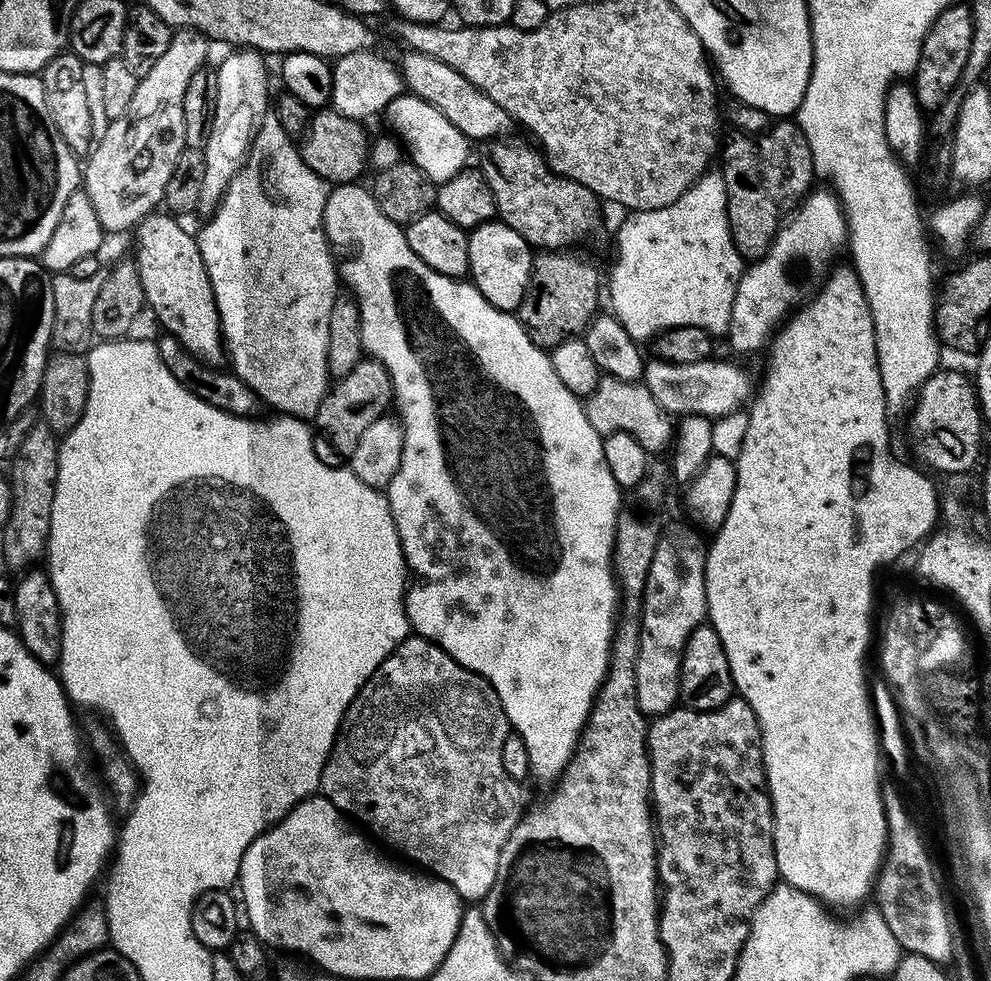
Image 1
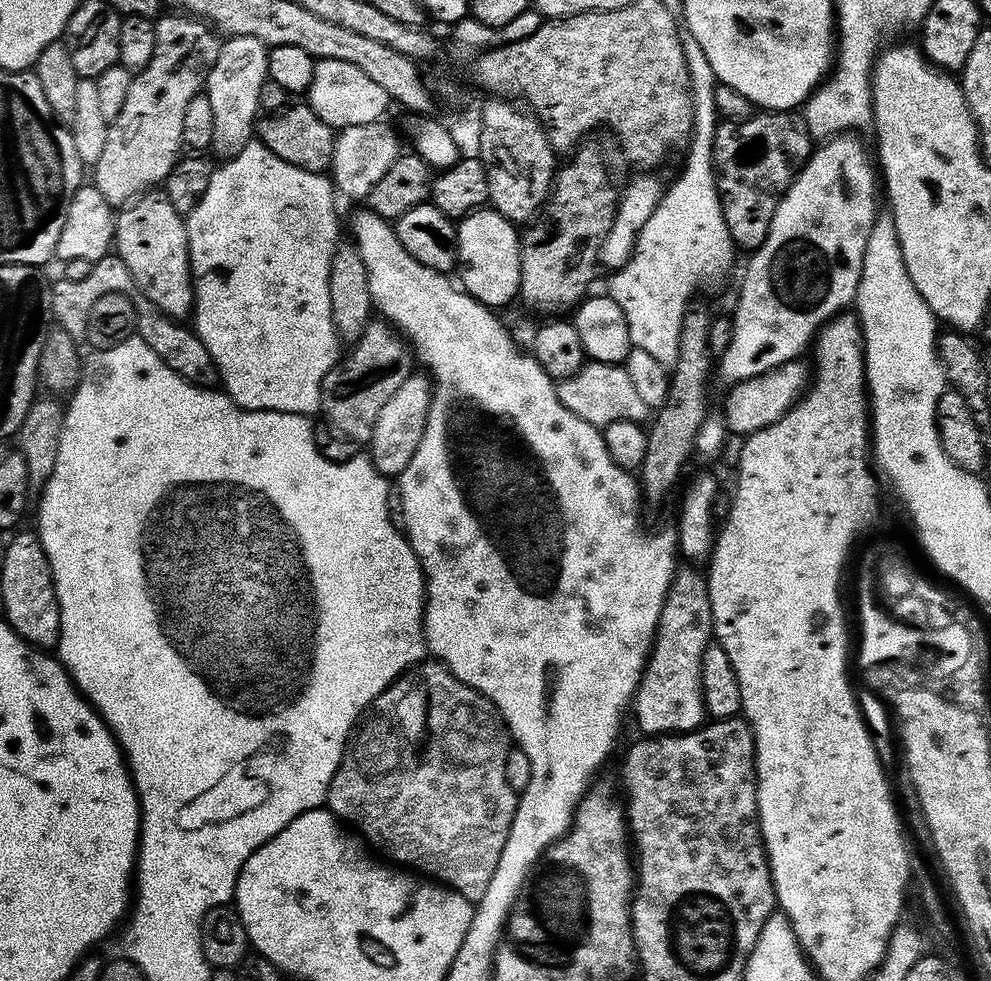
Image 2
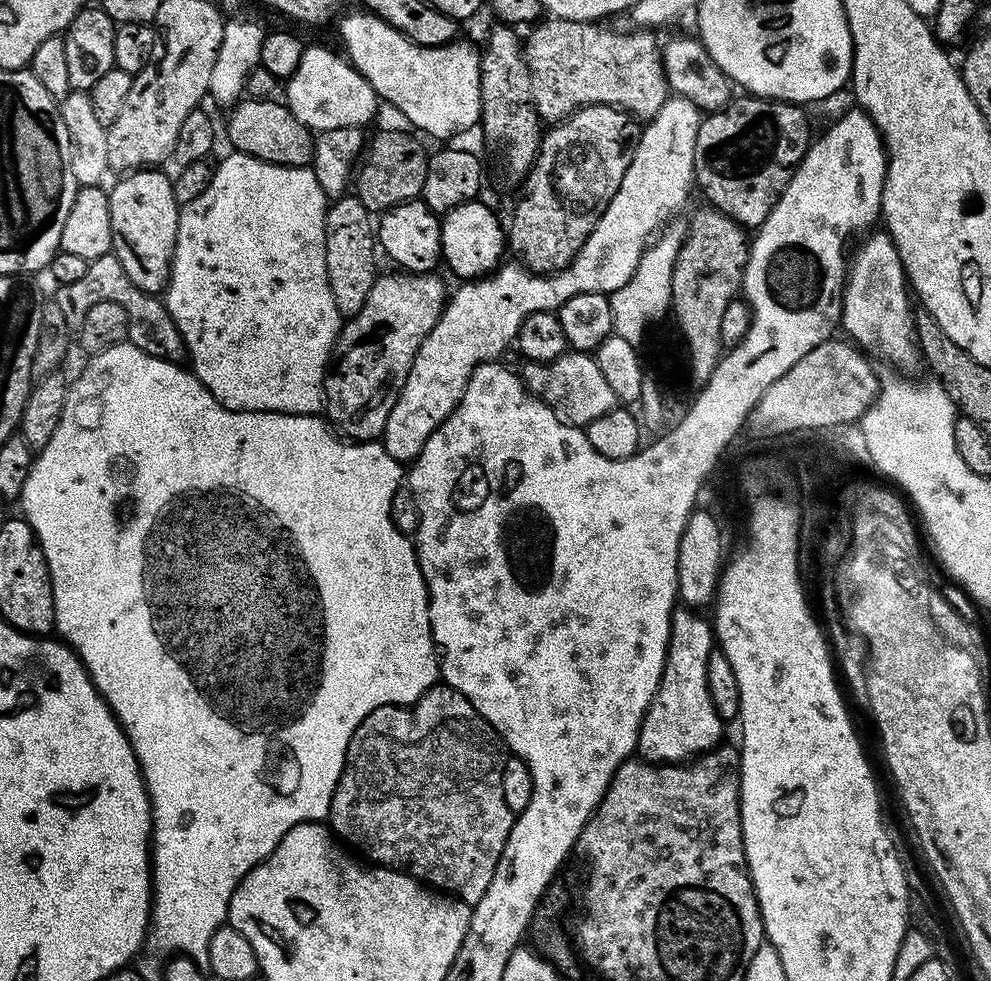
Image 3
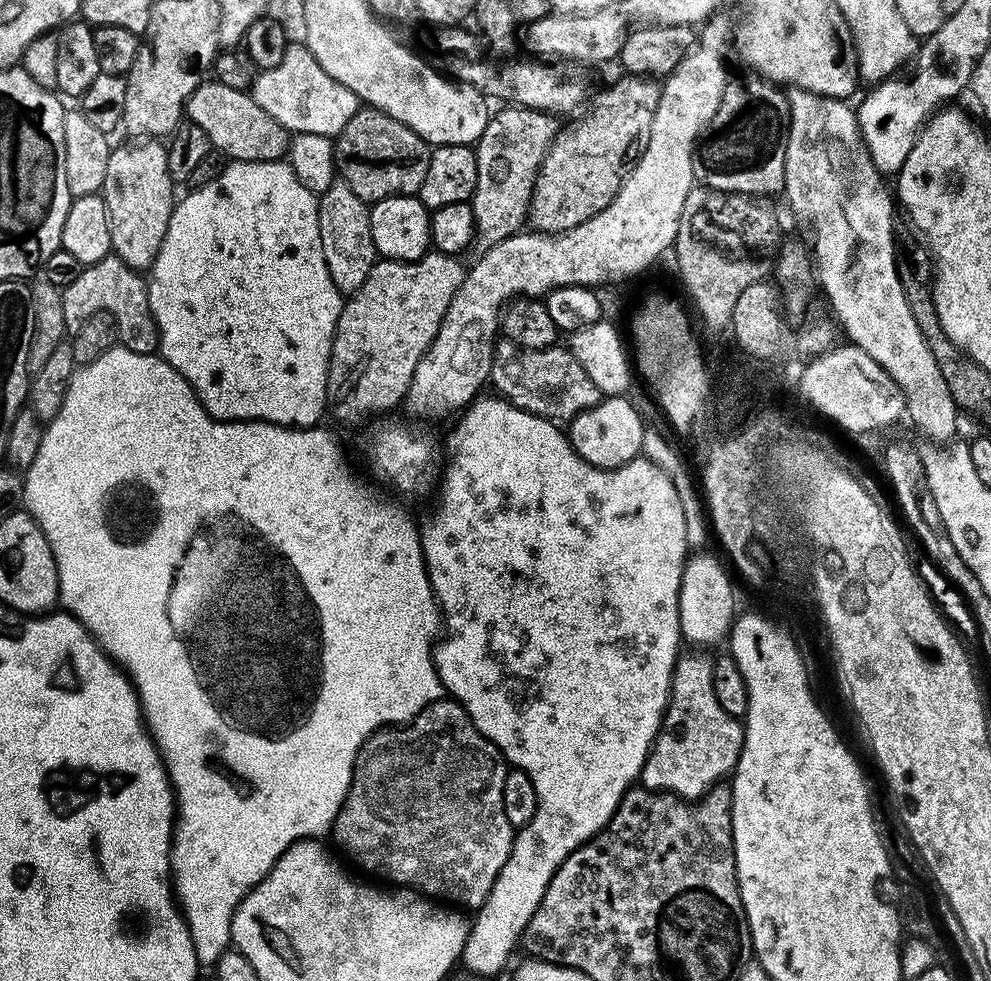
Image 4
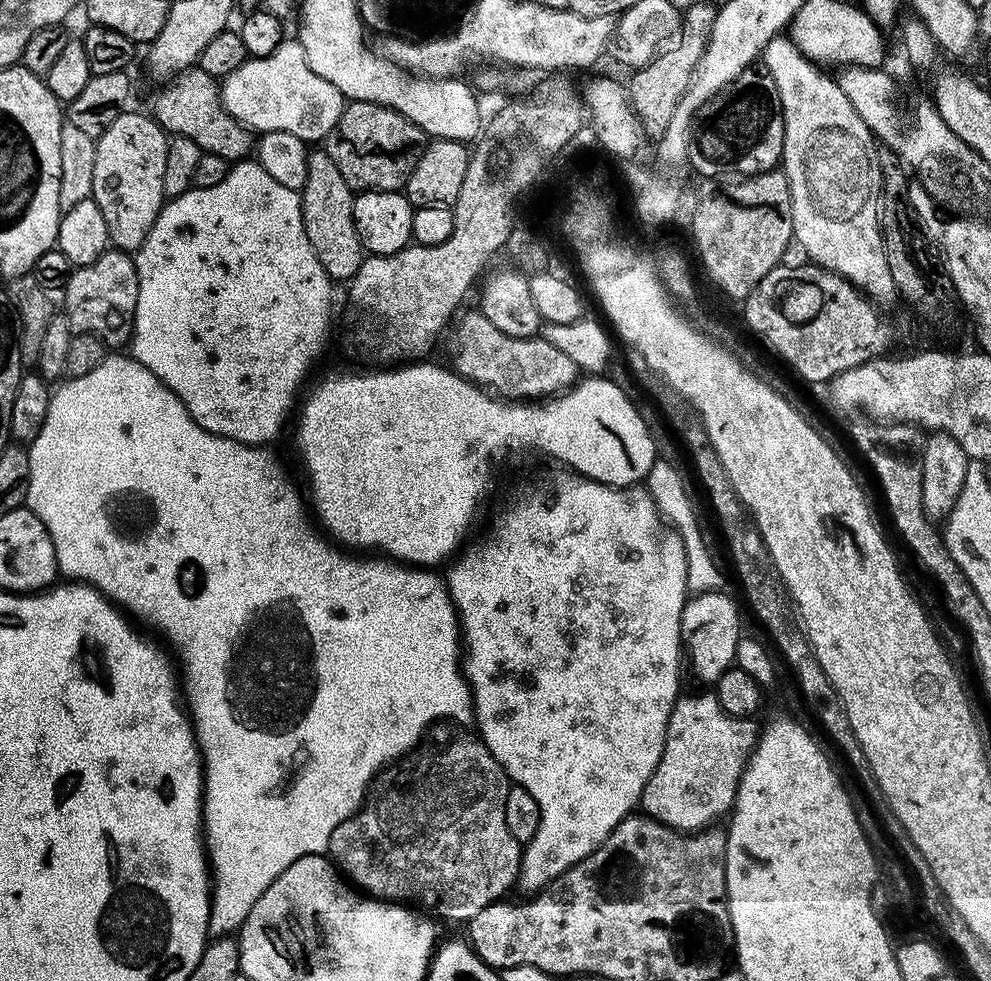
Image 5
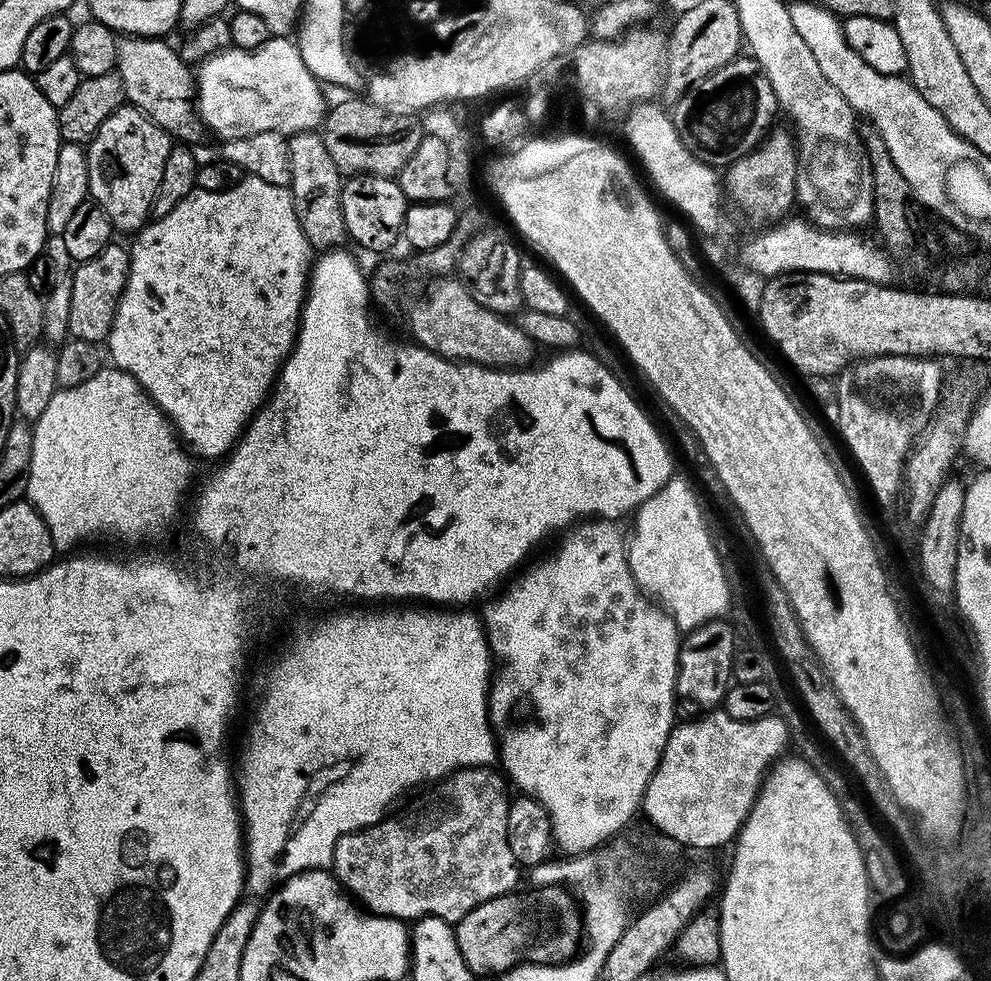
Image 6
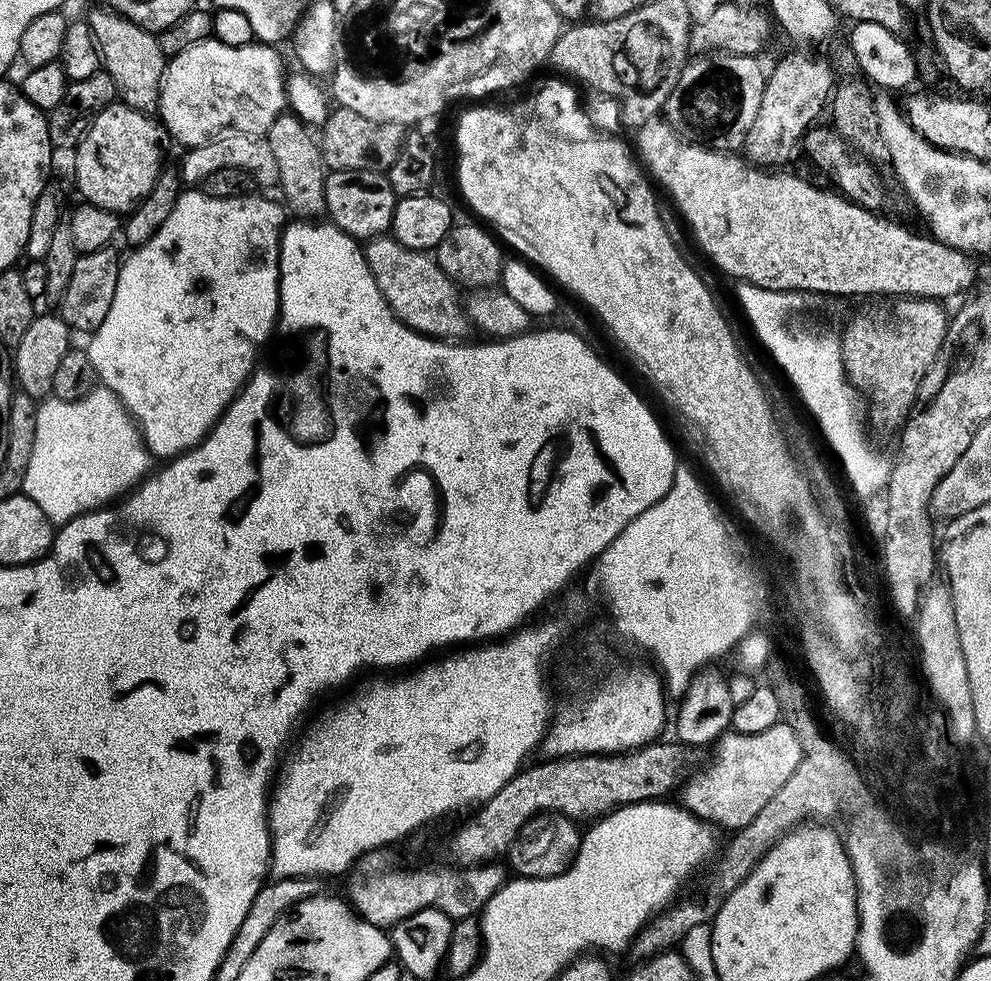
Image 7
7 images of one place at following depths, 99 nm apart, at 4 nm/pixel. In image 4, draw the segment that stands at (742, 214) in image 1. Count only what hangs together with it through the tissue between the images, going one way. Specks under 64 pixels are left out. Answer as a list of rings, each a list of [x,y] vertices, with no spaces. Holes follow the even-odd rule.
[[[747,75],[729,79],[714,118],[700,131],[692,146],[692,175],[705,188],[769,198],[784,186],[788,97],[765,76]]]

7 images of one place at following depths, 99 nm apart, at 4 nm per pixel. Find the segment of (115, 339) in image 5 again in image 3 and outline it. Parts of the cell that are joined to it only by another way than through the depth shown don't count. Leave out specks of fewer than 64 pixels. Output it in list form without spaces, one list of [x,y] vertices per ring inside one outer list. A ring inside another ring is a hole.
[[[114,254],[90,260],[86,274],[79,282],[62,284],[55,290],[57,292],[54,302],[58,306],[58,310],[62,310],[62,315],[66,317],[69,329],[80,329],[88,311],[98,302],[114,302],[128,312],[131,344],[143,348],[150,355],[163,360],[180,362],[185,359],[184,339],[174,318],[164,307],[163,299],[159,295],[143,292],[141,288],[134,286],[134,282],[130,282],[126,270],[122,270],[122,262],[118,262],[118,258]]]

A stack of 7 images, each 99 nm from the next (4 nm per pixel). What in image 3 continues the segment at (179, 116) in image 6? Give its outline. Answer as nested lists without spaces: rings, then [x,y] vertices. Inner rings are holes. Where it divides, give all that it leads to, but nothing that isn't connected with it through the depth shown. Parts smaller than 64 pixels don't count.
[[[241,99],[231,109],[228,116],[228,140],[235,151],[265,160],[266,163],[278,164],[282,167],[302,168],[312,163],[314,133],[306,127],[289,110],[287,103],[279,99],[250,100]]]

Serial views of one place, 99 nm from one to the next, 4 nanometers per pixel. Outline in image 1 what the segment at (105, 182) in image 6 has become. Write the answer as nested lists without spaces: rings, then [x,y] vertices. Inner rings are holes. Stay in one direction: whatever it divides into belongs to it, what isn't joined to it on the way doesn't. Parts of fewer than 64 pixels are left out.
[[[153,211],[134,229],[136,256],[134,263],[142,282],[144,303],[156,315],[163,331],[183,346],[198,362],[219,369],[225,363],[224,336],[220,333],[220,315],[214,302],[210,275],[203,264],[197,237],[179,224],[175,215]]]

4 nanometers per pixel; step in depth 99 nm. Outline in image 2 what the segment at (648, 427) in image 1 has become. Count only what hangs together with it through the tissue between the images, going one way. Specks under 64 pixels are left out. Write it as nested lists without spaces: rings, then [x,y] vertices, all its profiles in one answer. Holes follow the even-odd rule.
[[[588,360],[574,375],[556,384],[556,393],[562,406],[566,406],[570,414],[578,414],[582,422],[590,422],[595,428],[601,430],[610,426],[610,422],[619,420],[644,422],[650,416],[650,410],[646,402],[642,402],[634,382],[630,382],[630,374],[624,364]]]

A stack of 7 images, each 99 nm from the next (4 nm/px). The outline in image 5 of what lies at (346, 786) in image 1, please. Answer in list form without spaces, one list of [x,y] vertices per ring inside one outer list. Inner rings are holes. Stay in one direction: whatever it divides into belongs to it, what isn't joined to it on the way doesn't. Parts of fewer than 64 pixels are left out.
[[[452,730],[456,732],[436,732],[433,731],[419,746],[412,749],[407,756],[401,756],[399,760],[388,765],[387,768],[381,768],[376,779],[368,786],[368,795],[365,796],[363,804],[346,822],[334,826],[334,834],[330,834],[327,855],[330,857],[337,869],[361,893],[367,894],[377,900],[387,900],[389,902],[411,902],[437,917],[445,916],[448,920],[461,920],[467,922],[474,918],[481,910],[486,910],[486,906],[495,904],[497,900],[507,897],[512,884],[517,883],[520,877],[520,858],[522,855],[522,846],[510,834],[510,829],[506,827],[506,794],[510,787],[510,781],[502,766],[490,754],[490,750],[484,744],[484,741],[475,735],[463,736],[463,731]]]

